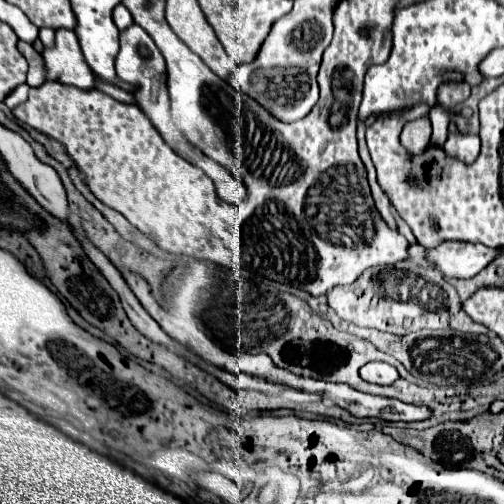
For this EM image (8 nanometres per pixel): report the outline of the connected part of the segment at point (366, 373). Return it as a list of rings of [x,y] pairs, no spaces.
[[[373,361],[373,363],[367,363],[361,367],[361,379],[369,381],[369,383],[375,383],[375,385],[391,385],[395,383],[395,367],[387,365],[387,363],[379,363],[379,361]]]

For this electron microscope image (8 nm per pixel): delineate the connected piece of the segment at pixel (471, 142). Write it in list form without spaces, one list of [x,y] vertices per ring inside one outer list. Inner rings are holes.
[[[449,135],[447,143],[443,147],[453,159],[459,159],[463,163],[473,163],[479,155],[479,137],[477,135]]]

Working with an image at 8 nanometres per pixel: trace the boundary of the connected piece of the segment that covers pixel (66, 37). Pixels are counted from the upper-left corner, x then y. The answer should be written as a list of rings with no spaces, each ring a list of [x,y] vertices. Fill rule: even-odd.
[[[71,29],[55,31],[55,47],[43,49],[43,59],[47,67],[47,79],[61,81],[67,85],[77,85],[83,89],[93,87],[91,69],[81,57],[77,35]]]

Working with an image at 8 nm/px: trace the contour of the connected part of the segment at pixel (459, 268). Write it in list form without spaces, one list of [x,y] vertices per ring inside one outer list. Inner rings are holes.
[[[441,241],[437,247],[427,249],[427,261],[433,263],[445,277],[455,279],[469,279],[477,275],[493,257],[493,249],[465,241]]]

